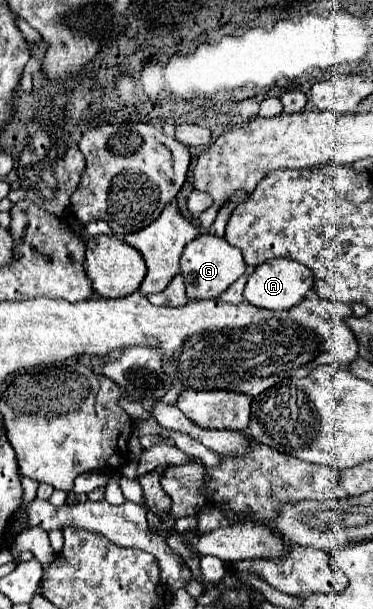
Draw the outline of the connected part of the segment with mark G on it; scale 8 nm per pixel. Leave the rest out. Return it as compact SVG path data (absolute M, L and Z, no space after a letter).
M208 232L200 234L198 238L190 240L184 246L184 252L180 256L182 276L186 284L186 294L192 300L204 300L204 298L218 298L234 280L244 276L246 264L242 260L242 254L236 246L228 244L226 238L212 236Z

